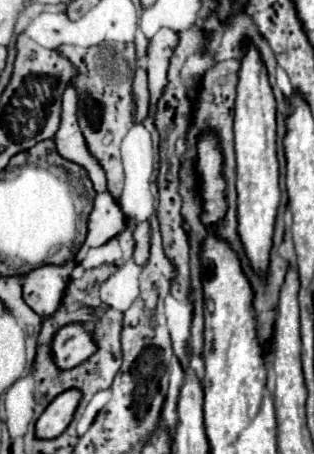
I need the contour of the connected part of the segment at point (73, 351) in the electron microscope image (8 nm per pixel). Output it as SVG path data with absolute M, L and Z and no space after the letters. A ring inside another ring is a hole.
M69 323L59 329L51 349L57 367L71 369L93 355L93 351L97 351L97 343L93 341L93 333L87 331L83 323Z

